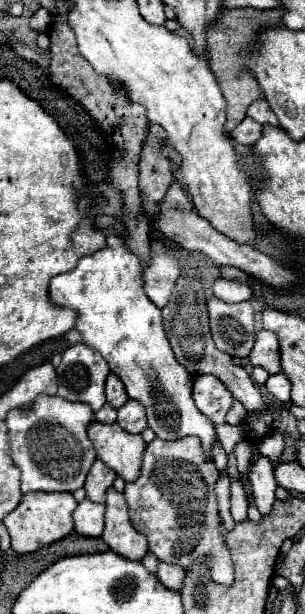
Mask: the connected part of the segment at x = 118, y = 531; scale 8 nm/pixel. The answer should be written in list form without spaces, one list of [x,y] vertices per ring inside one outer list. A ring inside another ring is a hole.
[[[111,487],[107,491],[105,507],[107,513],[105,513],[105,529],[101,533],[101,539],[115,553],[121,553],[129,559],[141,559],[147,553],[147,539],[131,525],[123,493]]]

